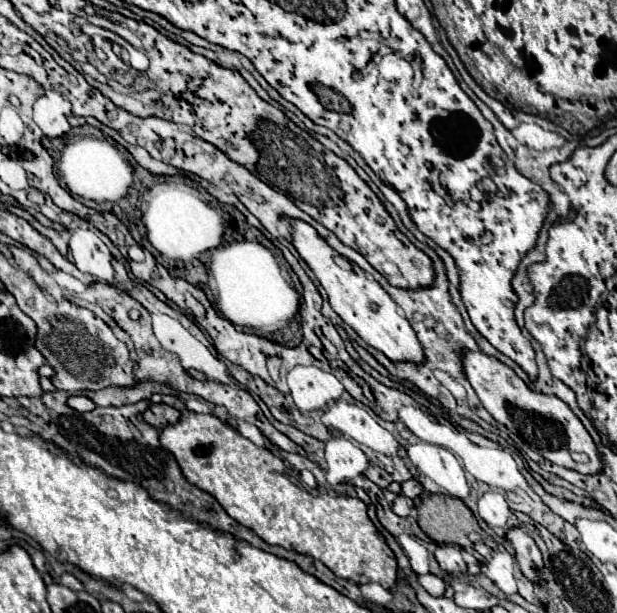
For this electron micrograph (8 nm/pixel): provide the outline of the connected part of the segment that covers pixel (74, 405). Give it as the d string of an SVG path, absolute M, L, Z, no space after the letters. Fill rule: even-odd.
M73 395L67 399L67 405L79 413L85 413L85 411L93 411L95 409L95 403L83 395Z

